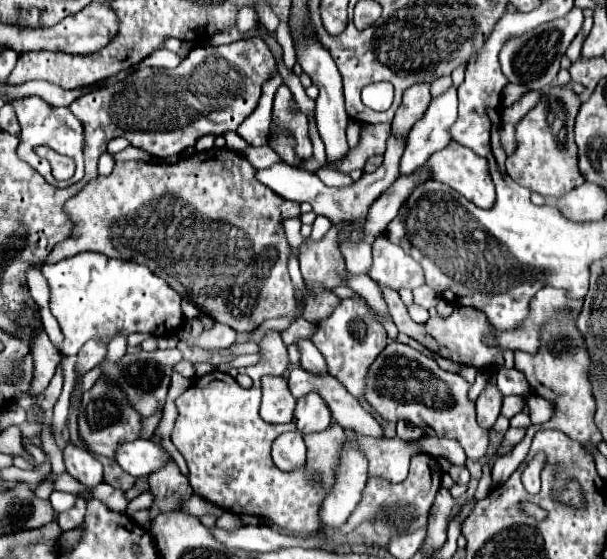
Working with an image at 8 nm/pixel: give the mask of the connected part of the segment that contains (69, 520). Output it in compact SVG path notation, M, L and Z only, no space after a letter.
M77 498L77 504L75 508L67 510L67 512L61 512L59 514L59 528L61 532L67 532L67 530L73 530L75 526L79 526L85 518L85 500L83 498Z

